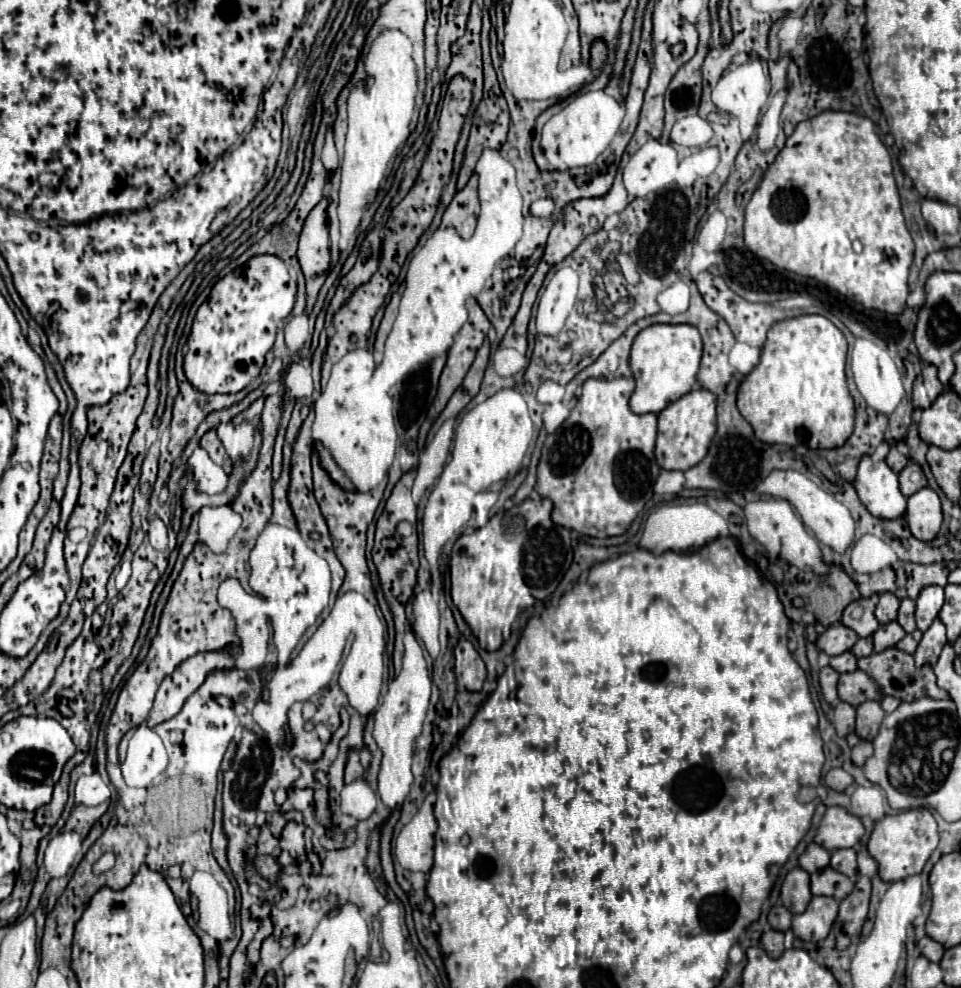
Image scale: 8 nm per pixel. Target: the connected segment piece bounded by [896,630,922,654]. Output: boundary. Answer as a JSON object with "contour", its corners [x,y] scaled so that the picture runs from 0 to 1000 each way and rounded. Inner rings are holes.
{"contour":[[[953,638],[953,640],[949,640],[949,642],[943,642],[934,652],[932,652],[932,656],[934,658],[939,658],[939,660],[943,660],[943,662],[951,662],[951,658],[953,658],[953,654],[955,654],[955,650],[957,650],[957,638]]]}

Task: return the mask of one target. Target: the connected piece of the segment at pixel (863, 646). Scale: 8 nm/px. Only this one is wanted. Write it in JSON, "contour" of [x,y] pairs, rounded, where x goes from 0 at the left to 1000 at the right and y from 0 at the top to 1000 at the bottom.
{"contour":[[[895,646],[887,658],[884,658],[891,666],[899,666],[899,664],[905,664],[907,662],[907,646]]]}

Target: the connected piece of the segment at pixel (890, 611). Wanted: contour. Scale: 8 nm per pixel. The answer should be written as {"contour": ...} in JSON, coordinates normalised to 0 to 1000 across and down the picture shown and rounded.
{"contour":[[[926,599],[916,601],[914,611],[912,611],[912,628],[916,632],[924,632],[924,630],[932,628],[934,613],[937,613],[937,607],[932,603],[926,603]]]}

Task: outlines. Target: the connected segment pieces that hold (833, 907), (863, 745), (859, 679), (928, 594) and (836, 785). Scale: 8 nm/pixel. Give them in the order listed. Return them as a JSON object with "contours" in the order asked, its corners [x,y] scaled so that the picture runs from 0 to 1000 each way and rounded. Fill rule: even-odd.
{"contours":[[[[847,907],[835,925],[824,929],[826,947],[841,953],[853,953],[862,947],[872,927],[872,913],[864,907]]],[[[897,749],[893,755],[887,757],[887,771],[889,771],[891,775],[897,775],[903,765],[907,765],[907,753],[905,753],[905,751]]],[[[889,678],[874,682],[872,706],[876,711],[882,711],[884,715],[893,715],[901,709],[918,709],[918,702],[897,678]]],[[[966,593],[957,603],[953,605],[953,634],[961,640],[968,636],[970,628],[976,623],[978,615],[982,611],[982,595],[978,593]]],[[[866,777],[857,787],[857,794],[870,802],[878,802],[887,791],[889,791],[889,787],[876,777]]]]}

